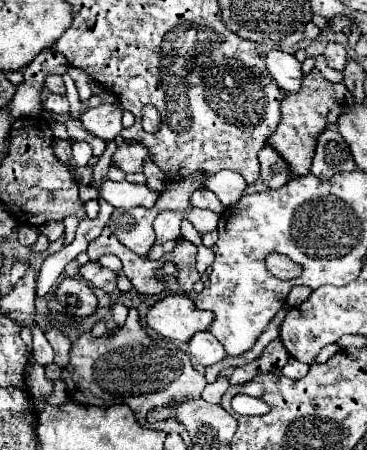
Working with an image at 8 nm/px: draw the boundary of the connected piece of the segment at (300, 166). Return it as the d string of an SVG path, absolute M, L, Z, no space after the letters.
M312 69L304 79L300 91L294 95L284 95L282 99L282 119L278 123L278 129L274 135L270 135L268 145L272 145L288 163L294 173L294 177L310 173L310 163L316 147L316 137L326 129L326 115L330 109L336 109L342 105L346 97L344 83L332 83L324 79L324 75L318 69Z

